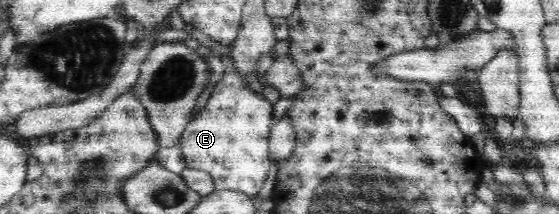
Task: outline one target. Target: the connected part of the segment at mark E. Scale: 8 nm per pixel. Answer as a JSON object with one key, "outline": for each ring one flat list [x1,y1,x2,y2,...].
{"outline":[[224,56,221,62,223,63,221,70,223,78,213,88,206,105,186,125,179,140,179,147,186,158,187,167,208,172,214,180,214,188,238,190,253,197,260,191,271,165,268,149,269,133,274,125,273,105,268,101,260,100,258,95,247,87,240,72,234,68,230,57]]}

